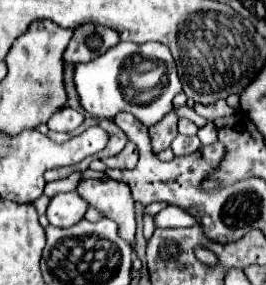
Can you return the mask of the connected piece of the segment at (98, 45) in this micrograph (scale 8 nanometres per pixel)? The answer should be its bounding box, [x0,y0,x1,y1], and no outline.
[63,23,119,63]

